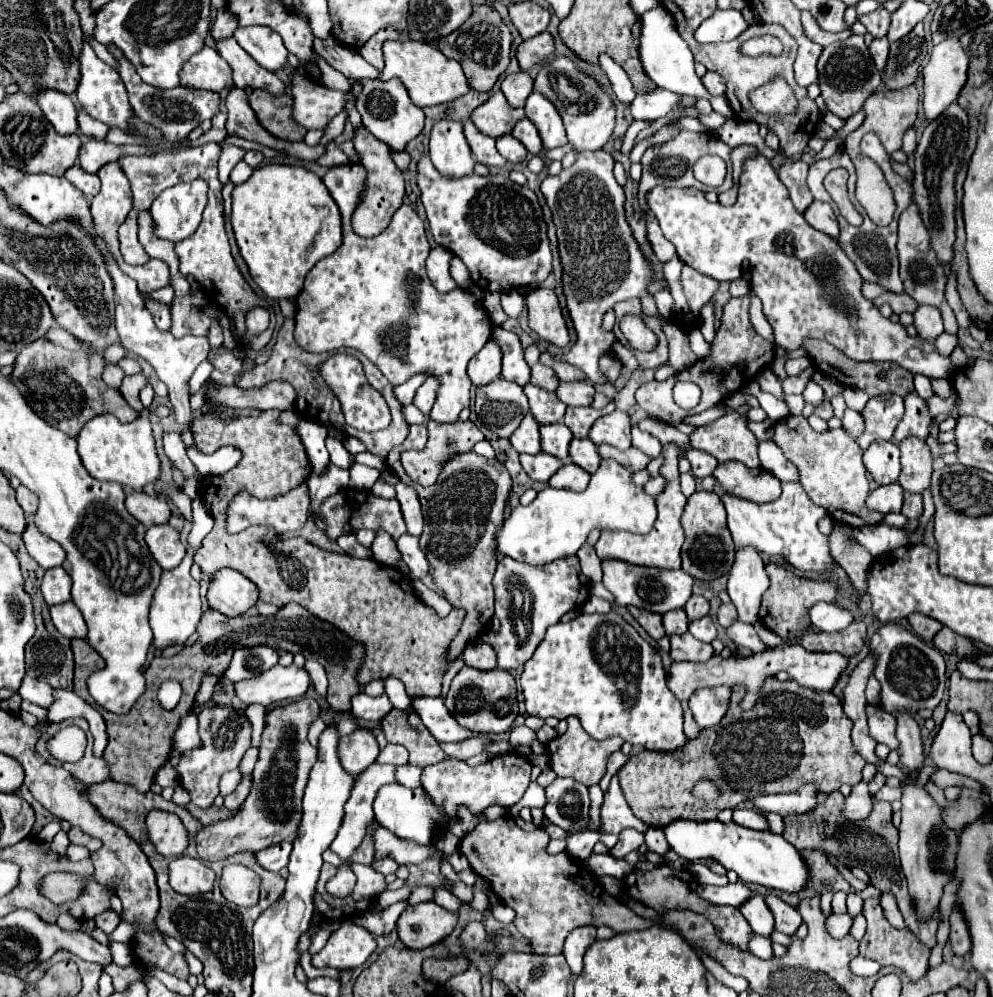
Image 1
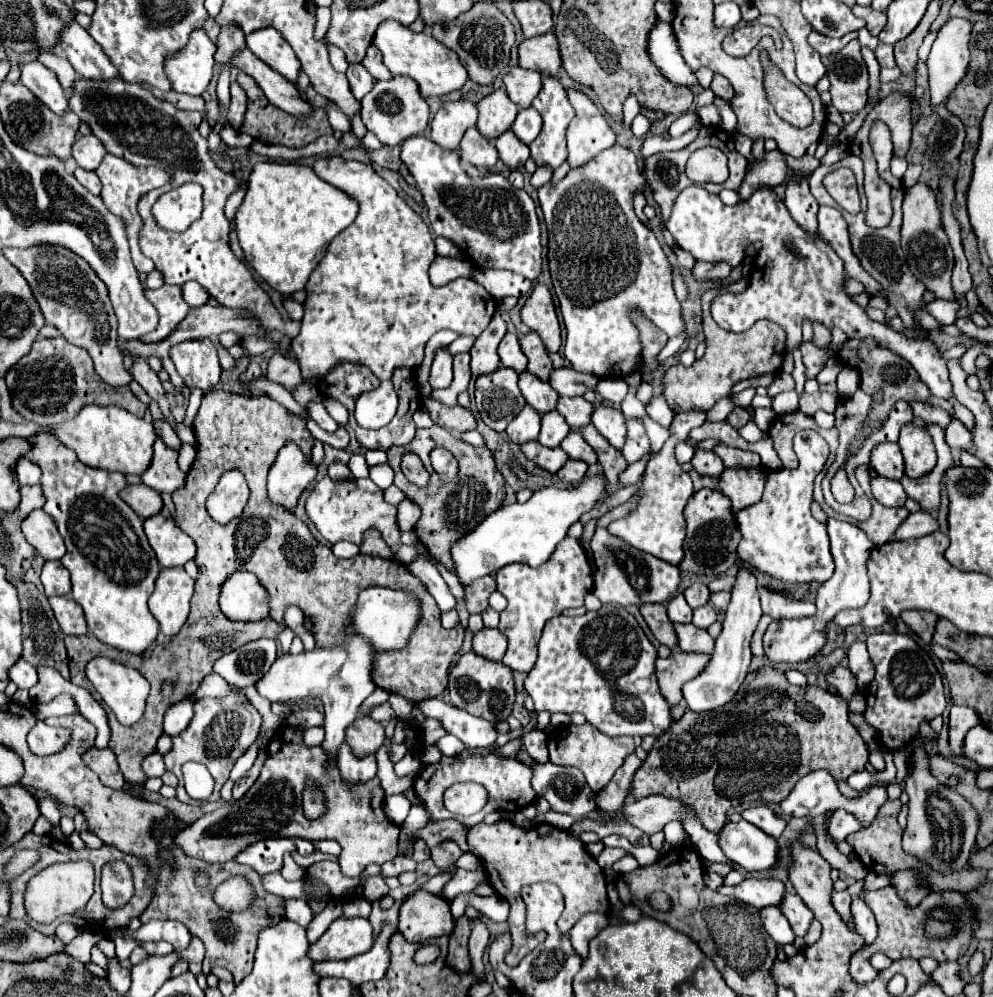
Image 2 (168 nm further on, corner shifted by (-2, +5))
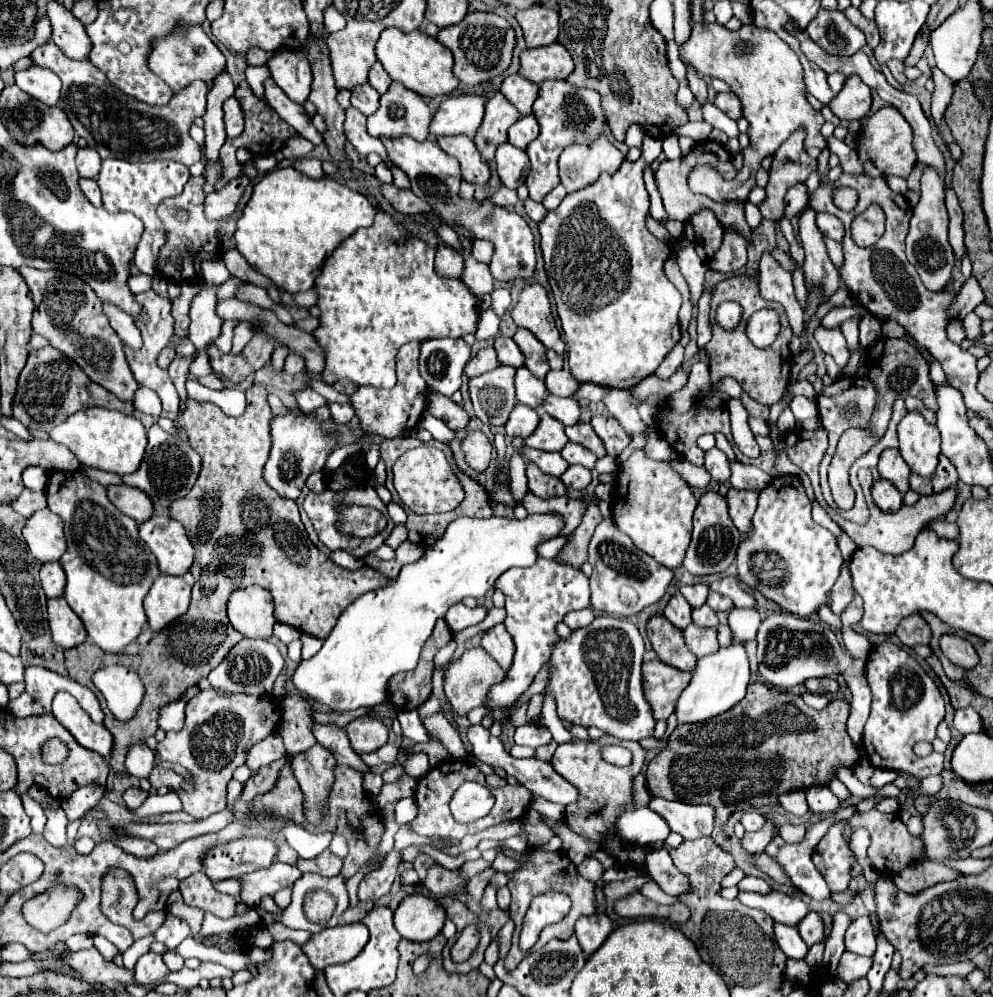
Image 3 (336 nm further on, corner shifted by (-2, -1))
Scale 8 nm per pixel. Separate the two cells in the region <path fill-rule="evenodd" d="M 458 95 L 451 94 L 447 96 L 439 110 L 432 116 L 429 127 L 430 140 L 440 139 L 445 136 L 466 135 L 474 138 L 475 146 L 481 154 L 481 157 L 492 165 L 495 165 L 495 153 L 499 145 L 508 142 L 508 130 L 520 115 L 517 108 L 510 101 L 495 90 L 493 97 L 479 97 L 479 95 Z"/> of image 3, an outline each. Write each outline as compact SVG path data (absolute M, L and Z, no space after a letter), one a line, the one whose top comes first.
M495 90L493 97L487 97L484 105L484 119L474 135L475 146L481 157L495 165L495 153L499 145L508 142L508 130L520 115L510 101Z
M463 93L451 94L440 103L439 110L432 116L429 127L430 140L455 135L474 138L477 134L484 119L487 97L463 95Z

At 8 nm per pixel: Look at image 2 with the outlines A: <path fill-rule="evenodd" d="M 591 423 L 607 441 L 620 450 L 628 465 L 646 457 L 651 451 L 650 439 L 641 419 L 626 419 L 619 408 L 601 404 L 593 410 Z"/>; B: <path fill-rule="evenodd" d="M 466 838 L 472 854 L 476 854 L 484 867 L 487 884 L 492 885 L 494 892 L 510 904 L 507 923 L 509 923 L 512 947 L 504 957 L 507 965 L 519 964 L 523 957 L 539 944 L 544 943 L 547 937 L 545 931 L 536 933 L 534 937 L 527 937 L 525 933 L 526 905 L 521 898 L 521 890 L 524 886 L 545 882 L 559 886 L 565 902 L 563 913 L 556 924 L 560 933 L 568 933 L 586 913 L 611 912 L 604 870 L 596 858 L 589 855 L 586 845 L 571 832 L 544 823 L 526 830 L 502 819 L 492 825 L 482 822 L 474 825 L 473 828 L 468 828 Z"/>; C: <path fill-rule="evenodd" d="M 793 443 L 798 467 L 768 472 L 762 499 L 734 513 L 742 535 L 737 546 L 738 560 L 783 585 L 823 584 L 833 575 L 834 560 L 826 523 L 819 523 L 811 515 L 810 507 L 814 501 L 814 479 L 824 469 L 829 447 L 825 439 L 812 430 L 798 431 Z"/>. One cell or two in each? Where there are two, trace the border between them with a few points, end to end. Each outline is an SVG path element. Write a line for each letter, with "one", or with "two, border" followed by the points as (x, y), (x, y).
A: two, border (625, 418), (625, 442), (621, 449)
B: one
C: one

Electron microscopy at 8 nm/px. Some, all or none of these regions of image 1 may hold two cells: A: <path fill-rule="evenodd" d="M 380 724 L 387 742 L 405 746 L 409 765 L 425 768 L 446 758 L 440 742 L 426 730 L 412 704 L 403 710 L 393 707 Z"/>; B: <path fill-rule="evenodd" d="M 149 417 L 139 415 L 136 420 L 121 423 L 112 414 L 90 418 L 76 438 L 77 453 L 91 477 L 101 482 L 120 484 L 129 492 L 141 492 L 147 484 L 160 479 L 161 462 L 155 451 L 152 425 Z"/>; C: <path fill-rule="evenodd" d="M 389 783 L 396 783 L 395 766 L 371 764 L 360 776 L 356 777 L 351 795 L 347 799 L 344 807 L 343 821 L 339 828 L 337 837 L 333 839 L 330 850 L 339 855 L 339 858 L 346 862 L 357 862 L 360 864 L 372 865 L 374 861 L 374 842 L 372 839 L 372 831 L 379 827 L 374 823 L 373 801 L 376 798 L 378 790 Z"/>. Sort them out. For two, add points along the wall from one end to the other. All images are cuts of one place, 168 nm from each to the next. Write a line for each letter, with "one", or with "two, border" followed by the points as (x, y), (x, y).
A: one
B: one
C: two, border (373, 823), (367, 828), (363, 840), (346, 861)

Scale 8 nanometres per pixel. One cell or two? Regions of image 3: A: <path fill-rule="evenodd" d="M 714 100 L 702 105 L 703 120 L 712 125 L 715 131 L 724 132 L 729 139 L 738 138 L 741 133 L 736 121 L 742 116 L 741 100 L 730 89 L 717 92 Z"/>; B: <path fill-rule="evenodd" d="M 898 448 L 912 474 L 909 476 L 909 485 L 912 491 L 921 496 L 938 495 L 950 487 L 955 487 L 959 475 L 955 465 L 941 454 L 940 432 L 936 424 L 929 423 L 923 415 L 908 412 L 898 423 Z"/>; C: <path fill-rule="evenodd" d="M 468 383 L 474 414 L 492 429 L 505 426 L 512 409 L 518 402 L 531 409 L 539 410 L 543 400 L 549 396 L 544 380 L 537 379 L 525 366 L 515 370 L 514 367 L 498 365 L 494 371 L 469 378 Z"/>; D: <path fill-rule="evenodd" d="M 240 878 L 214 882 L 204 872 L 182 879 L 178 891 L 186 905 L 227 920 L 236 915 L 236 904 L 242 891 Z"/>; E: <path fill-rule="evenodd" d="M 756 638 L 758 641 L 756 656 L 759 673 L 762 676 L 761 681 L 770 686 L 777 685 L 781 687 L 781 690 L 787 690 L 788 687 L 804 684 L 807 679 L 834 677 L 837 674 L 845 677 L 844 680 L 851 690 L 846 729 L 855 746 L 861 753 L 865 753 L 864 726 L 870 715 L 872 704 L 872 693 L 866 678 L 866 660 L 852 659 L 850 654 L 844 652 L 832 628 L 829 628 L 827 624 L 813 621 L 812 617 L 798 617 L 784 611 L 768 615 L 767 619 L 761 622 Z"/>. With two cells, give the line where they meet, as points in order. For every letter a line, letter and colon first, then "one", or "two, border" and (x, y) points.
A: two, border (713, 102), (724, 112), (735, 121)
B: two, border (940, 453), (934, 470), (928, 476), (912, 474)
C: two, border (516, 370), (513, 381), (515, 398), (518, 401)
D: two, border (214, 882), (213, 886), (220, 892), (238, 897)
E: one

